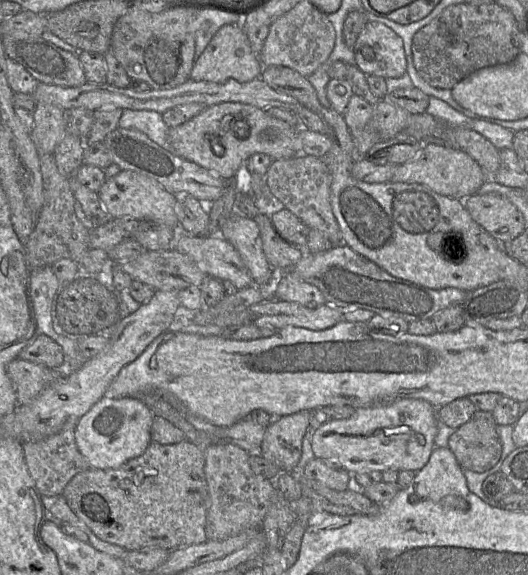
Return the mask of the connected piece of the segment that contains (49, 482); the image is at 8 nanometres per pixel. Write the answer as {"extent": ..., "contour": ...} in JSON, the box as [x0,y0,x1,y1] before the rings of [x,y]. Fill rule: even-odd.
{"extent":[22,420,90,497],"contour":[[[68,420],[63,429],[40,441],[22,442],[22,449],[28,471],[41,495],[49,497],[62,496],[71,479],[90,468],[89,463],[79,452],[75,441],[76,420]]]}

